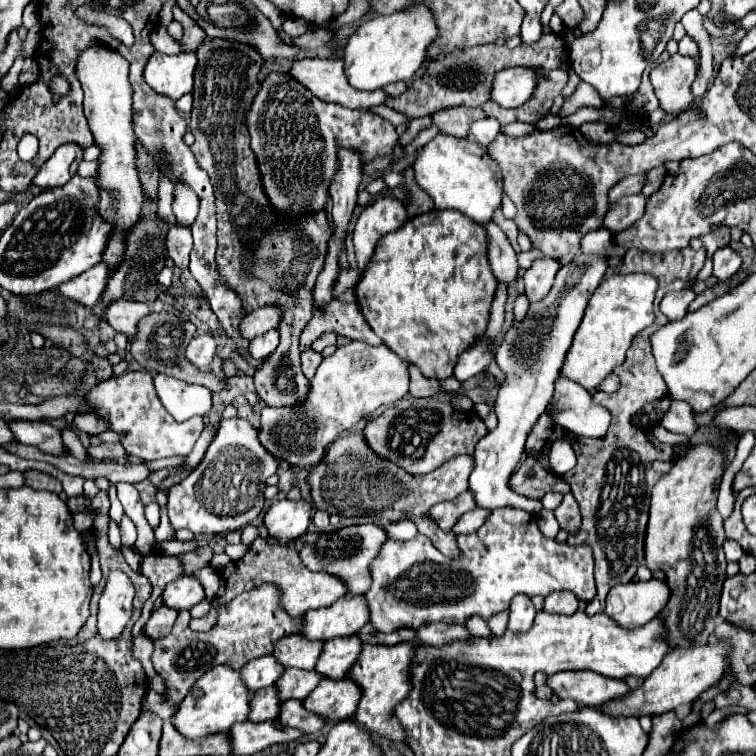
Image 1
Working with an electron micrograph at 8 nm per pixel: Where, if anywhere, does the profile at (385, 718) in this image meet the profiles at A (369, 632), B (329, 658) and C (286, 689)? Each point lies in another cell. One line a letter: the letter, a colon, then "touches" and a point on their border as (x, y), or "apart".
A: touches (389, 644)
B: touches (356, 660)
C: apart

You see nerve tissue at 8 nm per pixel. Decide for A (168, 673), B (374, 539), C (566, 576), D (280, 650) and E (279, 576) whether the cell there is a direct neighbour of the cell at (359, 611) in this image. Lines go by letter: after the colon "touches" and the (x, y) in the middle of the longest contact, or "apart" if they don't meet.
A: touches (303, 625)
B: touches (356, 593)
C: touches (368, 606)
D: touches (311, 638)
E: touches (325, 606)

